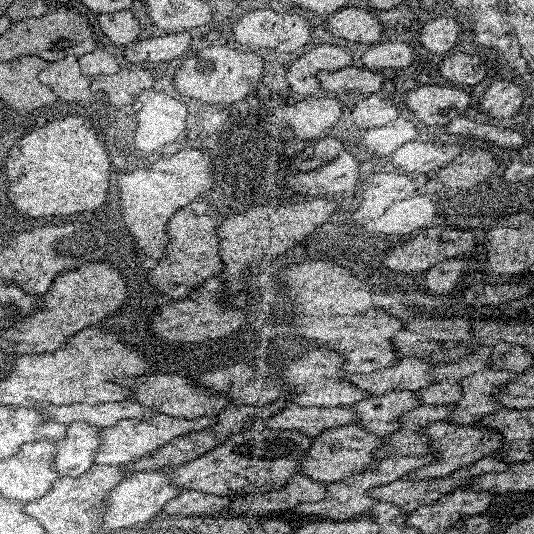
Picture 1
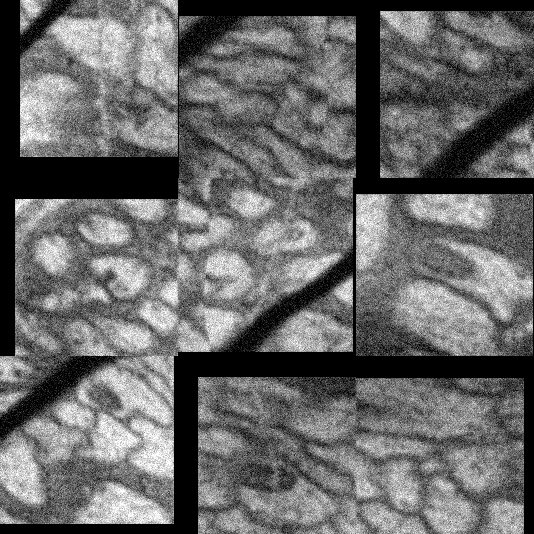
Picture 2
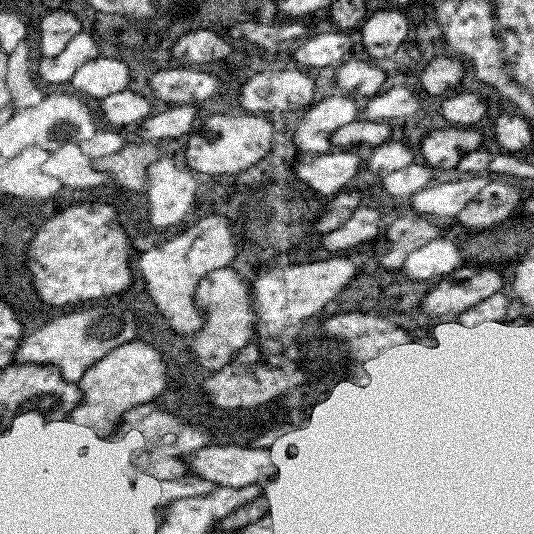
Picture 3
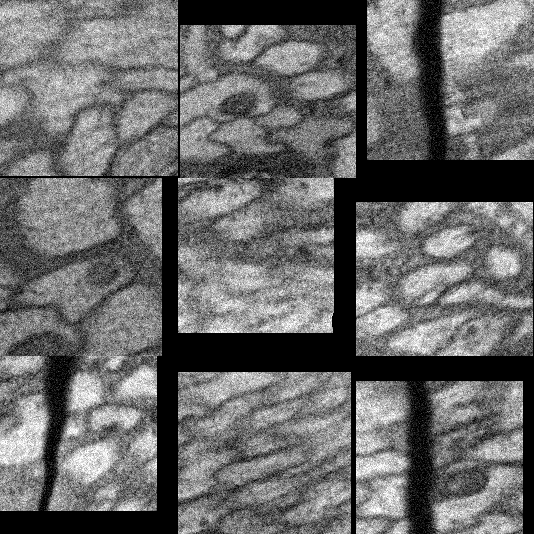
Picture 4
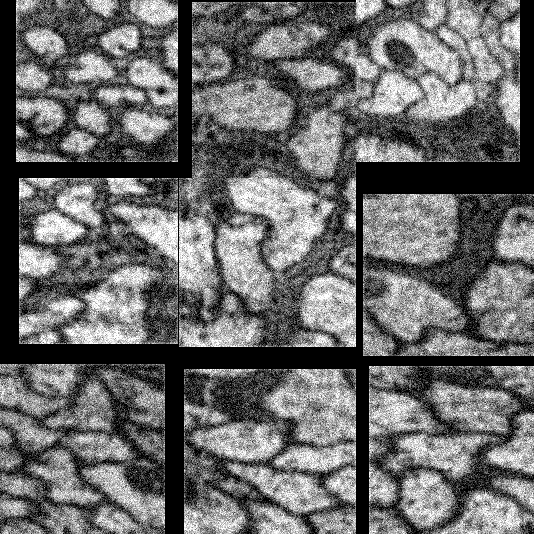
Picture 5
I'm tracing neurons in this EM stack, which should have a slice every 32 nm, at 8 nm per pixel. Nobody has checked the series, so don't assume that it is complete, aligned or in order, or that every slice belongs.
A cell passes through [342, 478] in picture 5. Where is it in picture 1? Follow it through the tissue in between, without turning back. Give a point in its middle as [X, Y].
[73, 456]

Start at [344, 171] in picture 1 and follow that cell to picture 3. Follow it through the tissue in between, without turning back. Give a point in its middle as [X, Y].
[364, 227]

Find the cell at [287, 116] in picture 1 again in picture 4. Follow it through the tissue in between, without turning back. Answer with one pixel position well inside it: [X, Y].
[89, 463]

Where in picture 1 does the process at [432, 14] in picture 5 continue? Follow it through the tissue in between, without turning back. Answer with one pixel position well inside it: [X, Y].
[28, 3]

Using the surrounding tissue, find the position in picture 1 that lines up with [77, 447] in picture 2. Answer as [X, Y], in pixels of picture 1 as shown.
[104, 89]

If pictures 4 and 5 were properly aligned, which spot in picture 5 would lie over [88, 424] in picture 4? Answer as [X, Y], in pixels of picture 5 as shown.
[150, 99]

